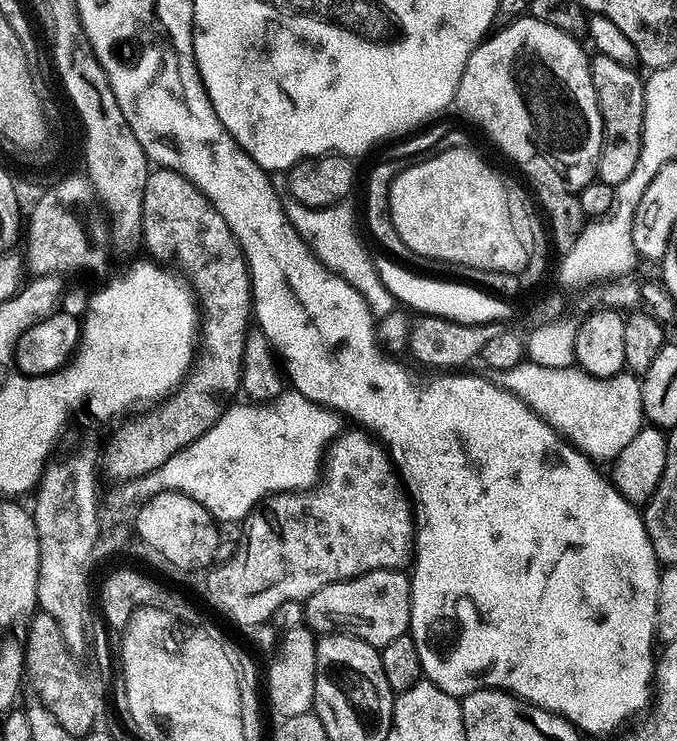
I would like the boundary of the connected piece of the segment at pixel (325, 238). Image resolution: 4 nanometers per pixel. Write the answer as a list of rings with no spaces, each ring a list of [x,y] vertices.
[[[287,194],[281,195],[280,201],[286,218],[292,223],[294,230],[298,230],[300,237],[308,241],[308,246],[313,254],[331,272],[338,274],[346,282],[350,282],[350,286],[354,286],[354,290],[358,290],[358,294],[362,294],[362,298],[372,311],[373,317],[379,318],[397,311],[398,301],[392,297],[390,290],[386,290],[386,282],[382,282],[382,278],[378,274],[377,261],[374,256],[372,260],[367,246],[364,245],[365,237],[362,232],[362,237],[360,237],[360,232],[356,229],[358,212],[357,209],[355,212],[351,208],[351,203],[341,202],[331,204],[328,208],[311,208],[298,202],[298,198]]]

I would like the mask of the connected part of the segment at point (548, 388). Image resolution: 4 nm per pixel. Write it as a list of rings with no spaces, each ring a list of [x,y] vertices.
[[[522,362],[510,370],[491,370],[493,384],[517,396],[540,420],[545,420],[567,443],[584,453],[589,460],[615,461],[626,445],[645,427],[640,380],[631,371],[600,378],[583,372],[580,367],[551,368]]]

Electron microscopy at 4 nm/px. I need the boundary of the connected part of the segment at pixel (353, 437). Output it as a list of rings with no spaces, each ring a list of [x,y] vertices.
[[[341,431],[340,435],[328,445],[322,459],[322,471],[318,477],[318,483],[307,489],[297,490],[295,492],[278,492],[275,496],[268,496],[260,501],[249,516],[246,517],[243,542],[237,547],[236,553],[228,561],[217,563],[215,567],[207,573],[208,576],[208,600],[220,612],[225,612],[236,624],[248,624],[255,626],[271,621],[274,610],[282,606],[282,602],[287,600],[307,601],[308,597],[313,596],[318,590],[330,586],[334,582],[343,580],[352,580],[355,576],[361,576],[374,570],[383,568],[403,569],[409,563],[410,553],[414,548],[414,504],[402,483],[401,473],[394,467],[393,458],[386,451],[385,445],[381,443],[375,435],[367,431],[348,432]]]

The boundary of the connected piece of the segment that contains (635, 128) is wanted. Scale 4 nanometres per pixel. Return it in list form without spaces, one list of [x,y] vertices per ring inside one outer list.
[[[599,54],[590,60],[590,78],[598,98],[598,106],[604,122],[604,145],[600,151],[596,174],[599,183],[615,188],[634,171],[644,145],[644,80],[636,68],[622,66],[614,58]]]

